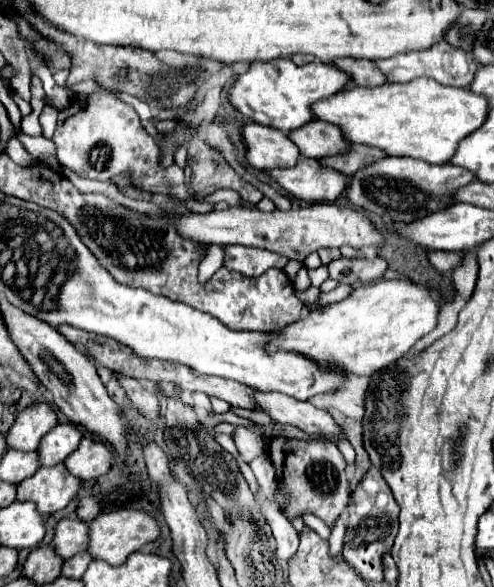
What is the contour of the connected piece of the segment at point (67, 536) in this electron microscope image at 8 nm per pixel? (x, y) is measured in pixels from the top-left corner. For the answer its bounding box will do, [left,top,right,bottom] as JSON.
[54,519,88,559]

